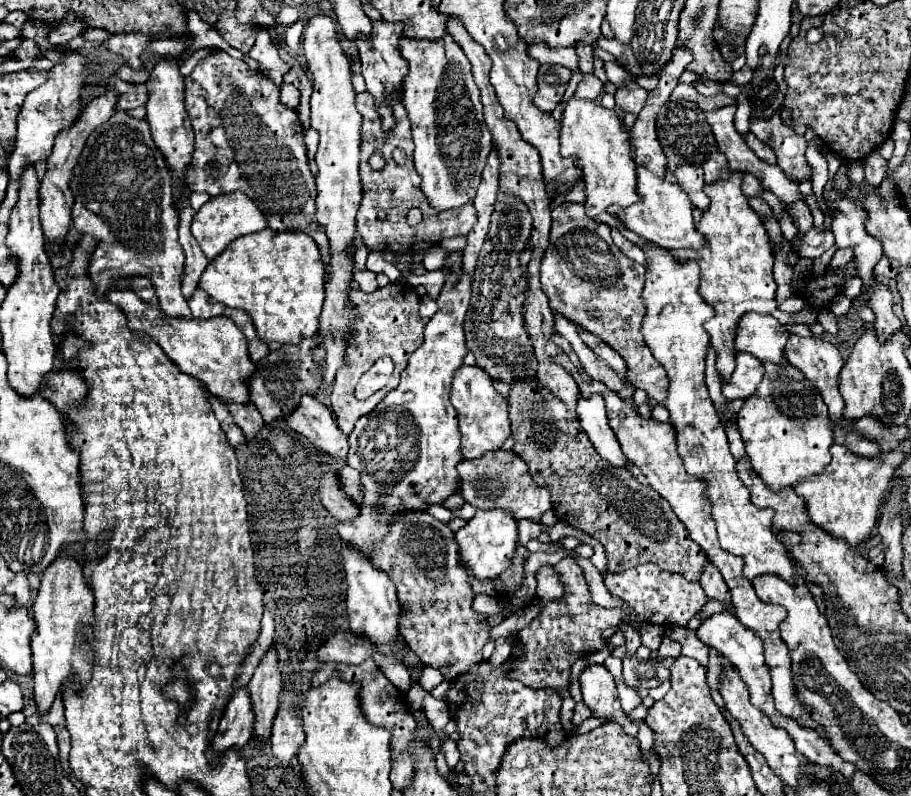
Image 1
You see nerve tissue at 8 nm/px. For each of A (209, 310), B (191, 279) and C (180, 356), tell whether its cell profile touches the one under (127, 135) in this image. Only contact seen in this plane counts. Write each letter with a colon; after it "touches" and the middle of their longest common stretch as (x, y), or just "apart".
A: touches (189, 308)
B: touches (184, 256)
C: touches (170, 315)

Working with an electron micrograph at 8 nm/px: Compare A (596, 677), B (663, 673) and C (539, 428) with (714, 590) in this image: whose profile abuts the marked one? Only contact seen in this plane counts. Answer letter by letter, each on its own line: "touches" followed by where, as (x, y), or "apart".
A: apart
B: apart
C: touches (702, 571)

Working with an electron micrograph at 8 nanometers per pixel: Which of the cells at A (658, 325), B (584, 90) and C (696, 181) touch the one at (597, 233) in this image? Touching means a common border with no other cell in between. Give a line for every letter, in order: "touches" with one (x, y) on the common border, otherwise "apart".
A: touches (645, 340)
B: apart
C: apart

